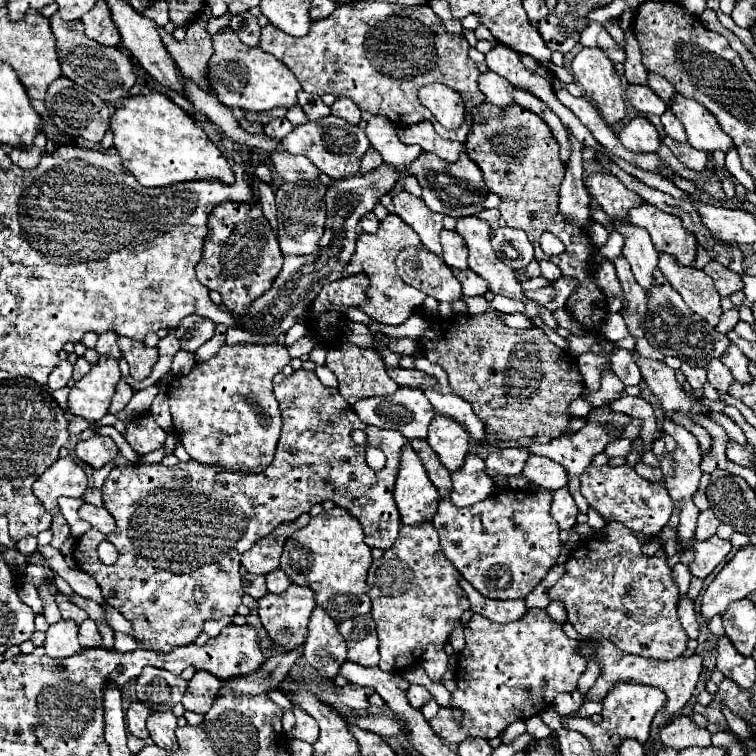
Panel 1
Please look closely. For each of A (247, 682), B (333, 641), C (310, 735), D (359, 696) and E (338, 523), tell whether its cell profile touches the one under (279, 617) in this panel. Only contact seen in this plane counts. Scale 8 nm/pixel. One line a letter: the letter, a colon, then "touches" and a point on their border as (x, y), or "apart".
A: touches (295, 648)
B: touches (307, 625)
C: apart
D: apart
E: touches (303, 585)

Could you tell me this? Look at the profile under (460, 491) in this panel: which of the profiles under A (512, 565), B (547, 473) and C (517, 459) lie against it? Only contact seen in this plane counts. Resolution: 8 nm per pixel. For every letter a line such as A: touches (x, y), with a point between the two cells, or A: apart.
A: touches (472, 503)
B: apart
C: touches (485, 468)

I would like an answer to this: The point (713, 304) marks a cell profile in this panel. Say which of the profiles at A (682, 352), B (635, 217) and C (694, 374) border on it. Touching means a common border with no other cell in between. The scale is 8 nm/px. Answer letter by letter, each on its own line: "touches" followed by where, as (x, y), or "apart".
A: touches (683, 300)
B: touches (675, 259)
C: apart

